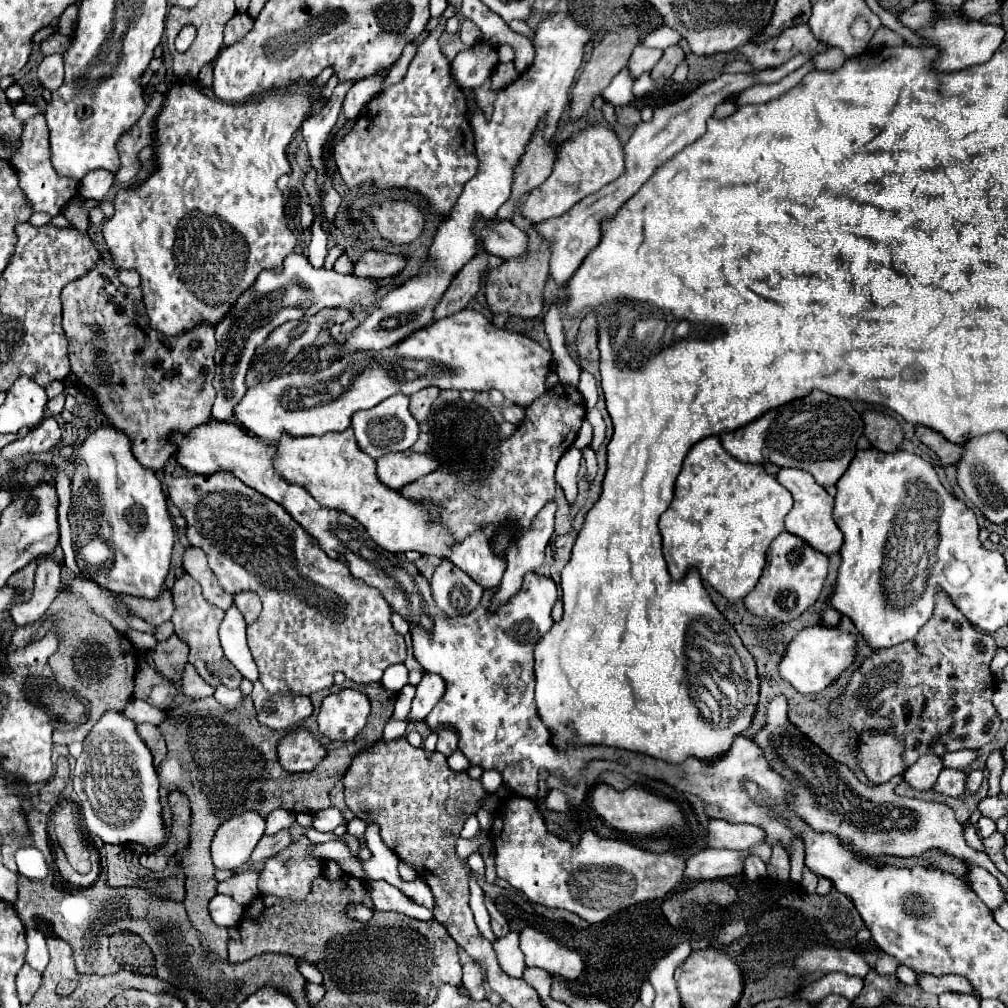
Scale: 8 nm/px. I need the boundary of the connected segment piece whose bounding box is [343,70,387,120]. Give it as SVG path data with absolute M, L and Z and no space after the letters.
M383 70L375 76L369 76L367 80L361 80L349 88L349 92L345 94L345 100L343 100L343 114L347 120L355 120L359 116L359 112L367 106L367 100L371 100L371 96L375 96L375 92L379 92L385 74L387 74L387 70Z

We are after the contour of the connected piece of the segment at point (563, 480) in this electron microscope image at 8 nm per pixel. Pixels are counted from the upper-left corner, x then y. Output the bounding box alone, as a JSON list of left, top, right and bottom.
[555,448,581,504]

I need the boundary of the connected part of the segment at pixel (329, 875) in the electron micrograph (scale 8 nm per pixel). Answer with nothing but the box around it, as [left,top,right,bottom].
[323,860,343,880]

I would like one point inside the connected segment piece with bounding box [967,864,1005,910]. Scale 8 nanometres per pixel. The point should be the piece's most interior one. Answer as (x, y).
(982, 883)

